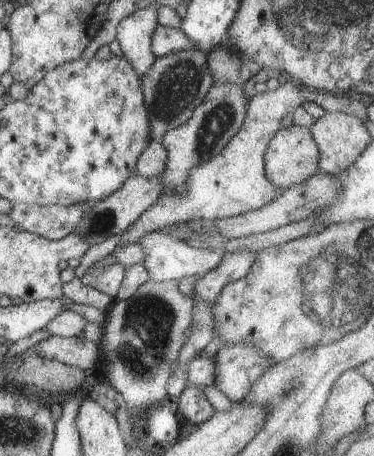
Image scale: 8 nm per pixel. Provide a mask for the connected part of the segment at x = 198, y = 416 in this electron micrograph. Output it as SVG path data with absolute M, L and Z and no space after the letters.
M187 386L176 402L179 417L189 420L191 424L200 425L215 412L203 393L203 387Z

